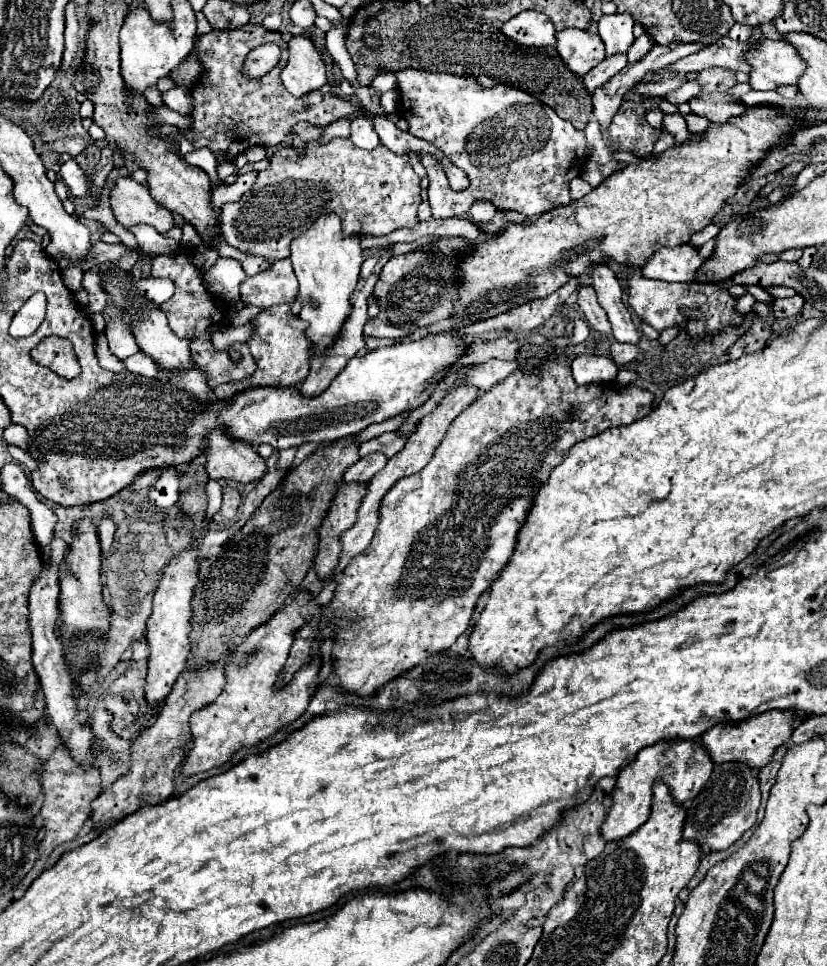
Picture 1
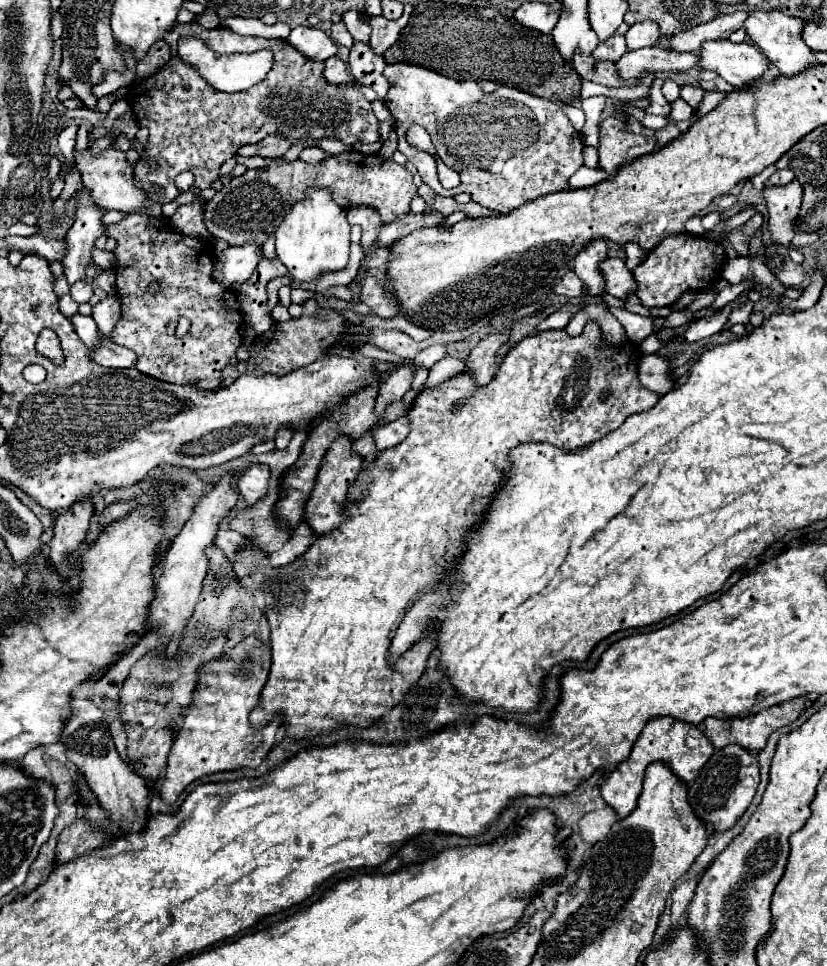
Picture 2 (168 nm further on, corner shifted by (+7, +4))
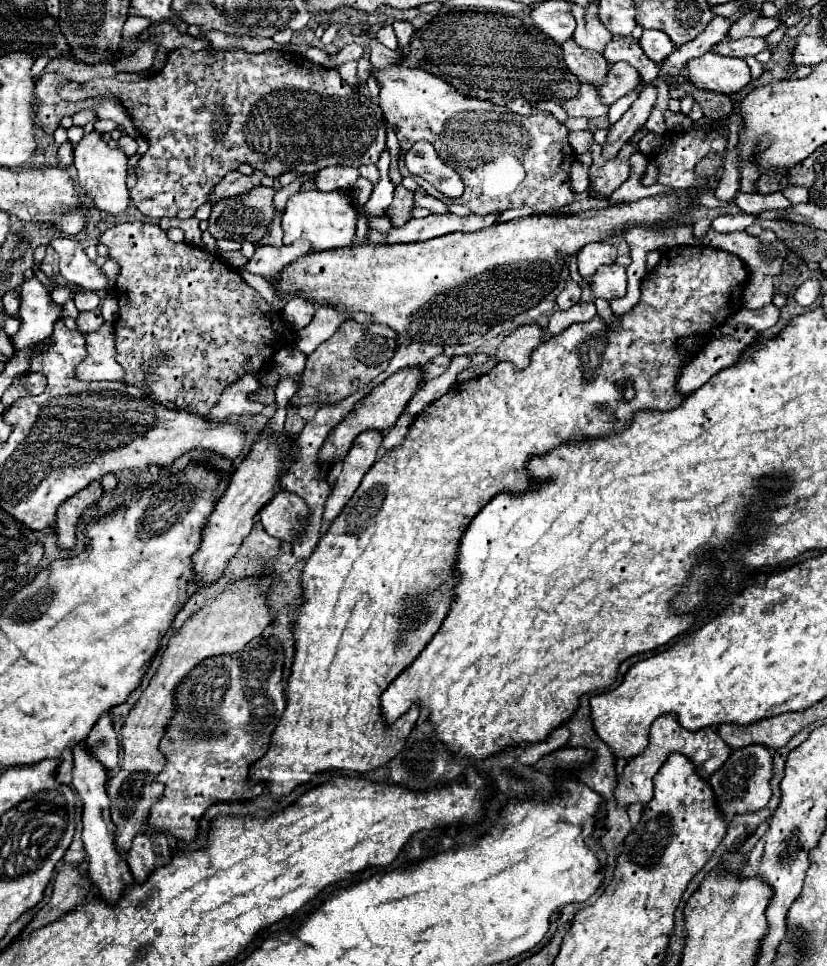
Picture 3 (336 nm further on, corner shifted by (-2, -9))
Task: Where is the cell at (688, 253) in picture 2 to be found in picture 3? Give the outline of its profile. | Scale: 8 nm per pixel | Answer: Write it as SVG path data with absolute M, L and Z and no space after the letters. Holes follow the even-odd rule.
M688 245L688 247L672 247L666 249L660 257L660 263L642 279L642 297L640 303L634 305L628 313L624 313L624 317L620 317L620 329L610 329L606 323L602 323L598 317L594 317L592 321L586 323L574 323L570 325L564 333L554 335L552 339L540 343L530 357L530 365L522 371L514 369L512 363L498 363L490 373L480 375L478 379L466 381L458 387L458 383L440 399L436 399L434 403L430 403L430 407L426 411L422 411L420 415L416 415L416 419L410 425L410 431L404 439L404 443L394 449L388 451L380 461L376 461L370 471L364 475L358 491L354 493L354 497L346 503L346 507L342 509L342 513L338 515L338 519L330 525L330 529L326 531L326 535L320 539L320 543L316 545L314 553L310 555L310 559L304 565L304 575L302 575L302 599L304 603L298 605L296 611L296 619L290 623L290 631L294 637L294 661L292 661L292 671L288 677L288 691L286 691L286 709L282 719L278 721L274 733L272 733L272 741L268 747L268 753L256 761L256 765L252 765L250 769L250 779L254 781L266 781L268 789L272 793L272 797L282 797L288 795L296 785L300 783L308 783L310 777L314 773L320 771L332 771L332 769L346 769L346 771L356 771L356 773L368 773L384 763L388 763L392 757L396 757L396 753L400 753L400 749L406 743L406 737L410 735L418 715L420 715L420 707L412 705L400 719L394 721L394 725L388 725L382 717L382 707L380 707L380 695L384 693L384 689L416 659L416 655L420 653L420 649L424 649L424 645L432 639L432 635L438 631L442 619L446 617L448 609L450 609L450 595L452 595L452 561L456 557L456 547L458 541L464 533L464 529L468 527L468 523L478 515L478 511L494 497L506 489L514 489L514 491L522 491L528 489L528 475L526 475L526 461L528 457L534 455L544 455L552 449L556 449L556 445L562 443L580 443L586 439L600 439L600 437L608 437L608 435L616 435L626 431L626 427L632 423L634 415L640 411L670 411L676 409L682 403L682 395L676 391L676 379L678 379L678 371L682 369L682 365L686 365L692 357L684 355L676 343L682 337L688 335L698 335L698 337L708 337L706 333L712 327L720 327L730 315L734 315L740 309L742 303L742 289L744 283L748 279L748 269L744 265L744 261L740 261L736 255L720 251L720 249L708 249L708 247L696 247L696 245ZM700 251L700 253L698 253ZM666 377L666 379L664 379ZM624 383L632 383L634 385L634 399L632 401L622 401L620 391ZM604 403L608 407L608 411L600 411L598 405Z

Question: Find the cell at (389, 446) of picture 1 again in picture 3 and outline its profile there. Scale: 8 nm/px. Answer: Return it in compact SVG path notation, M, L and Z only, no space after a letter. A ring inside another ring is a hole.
M404 413L398 421L396 421L396 425L384 435L384 441L382 441L382 447L386 449L386 451L392 451L392 449L396 449L398 445L402 445L402 441L404 441L404 435L408 433L408 413Z

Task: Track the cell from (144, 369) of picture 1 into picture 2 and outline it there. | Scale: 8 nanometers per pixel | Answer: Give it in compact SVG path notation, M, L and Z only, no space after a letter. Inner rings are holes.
M101 332L97 336L99 336L99 346L89 352L89 358L95 364L107 366L107 368L131 368L135 364L135 352L131 352L129 348L113 344Z

